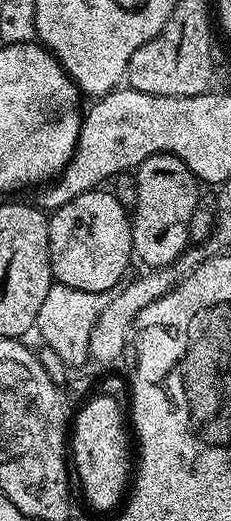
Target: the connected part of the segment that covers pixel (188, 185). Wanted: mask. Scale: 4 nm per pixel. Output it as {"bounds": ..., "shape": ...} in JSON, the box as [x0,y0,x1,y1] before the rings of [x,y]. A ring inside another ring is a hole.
{"bounds":[131,153,201,269],"shape":[[[154,153],[134,170],[135,182],[137,183],[137,199],[133,206],[131,217],[131,247],[136,258],[144,261],[144,266],[153,269],[163,269],[167,265],[174,265],[188,248],[191,235],[191,220],[195,210],[200,208],[199,188],[201,182],[198,177],[192,175],[189,167],[179,157],[171,153]]]}

